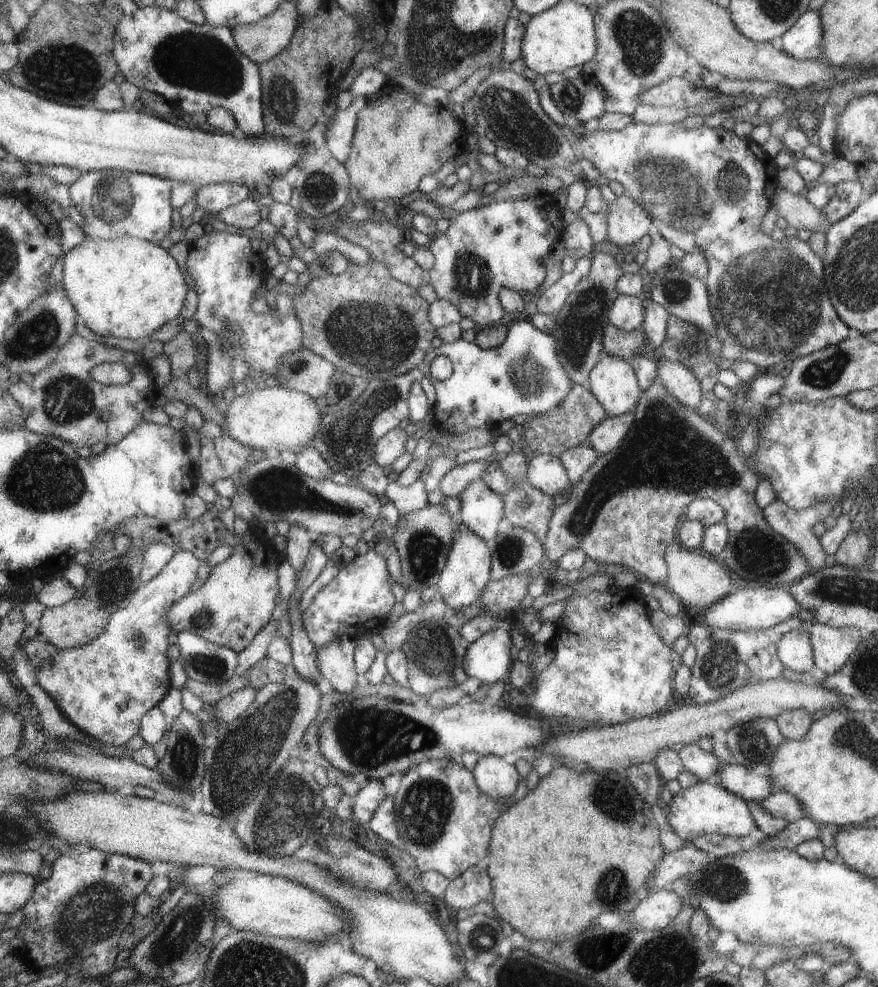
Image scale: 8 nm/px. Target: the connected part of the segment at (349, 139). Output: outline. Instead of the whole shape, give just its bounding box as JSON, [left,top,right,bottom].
[325,98,369,163]

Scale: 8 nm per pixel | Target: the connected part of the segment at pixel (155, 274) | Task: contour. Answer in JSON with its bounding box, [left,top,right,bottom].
[62,237,190,342]

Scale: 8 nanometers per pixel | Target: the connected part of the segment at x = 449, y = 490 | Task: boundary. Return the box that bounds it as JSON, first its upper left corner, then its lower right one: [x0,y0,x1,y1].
[439,459,489,498]

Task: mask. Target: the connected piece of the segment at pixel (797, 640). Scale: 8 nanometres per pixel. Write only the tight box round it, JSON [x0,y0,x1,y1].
[776,628,813,671]

